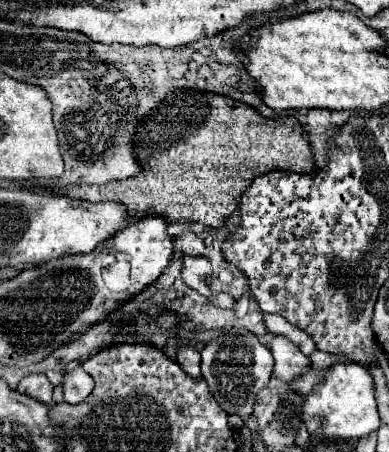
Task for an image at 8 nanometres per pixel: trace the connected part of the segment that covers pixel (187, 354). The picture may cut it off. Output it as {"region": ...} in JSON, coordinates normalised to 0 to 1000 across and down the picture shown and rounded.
{"region":[[[476,765],[476,770],[465,770],[465,774],[455,779],[455,796],[460,796],[465,814],[470,814],[486,832],[506,836],[501,827],[512,827],[512,823],[517,823],[517,819],[512,819],[512,805],[517,805],[517,783],[512,783],[506,774],[496,774],[496,770]]]}

